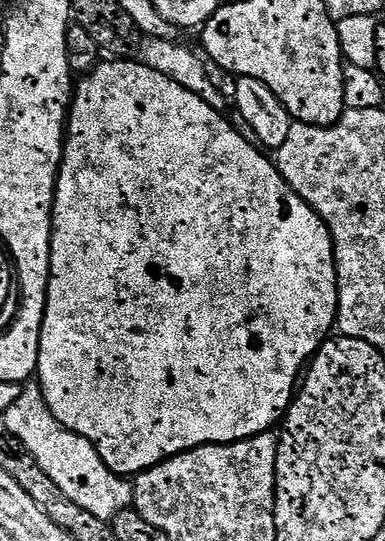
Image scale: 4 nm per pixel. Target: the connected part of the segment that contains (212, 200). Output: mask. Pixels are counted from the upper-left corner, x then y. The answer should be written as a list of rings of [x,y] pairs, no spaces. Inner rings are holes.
[[[115,57],[110,61],[112,63],[103,63],[100,67],[93,68],[80,83],[78,80],[71,96],[71,106],[67,112],[63,156],[59,162],[59,176],[55,182],[55,200],[51,206],[51,276],[47,286],[47,308],[39,338],[37,382],[40,389],[43,390],[47,408],[61,426],[88,439],[97,449],[101,461],[105,461],[105,465],[109,465],[111,471],[124,477],[134,477],[140,475],[142,471],[149,470],[150,467],[157,466],[158,463],[163,463],[166,459],[172,459],[175,455],[179,455],[183,451],[191,451],[195,447],[209,447],[212,443],[240,443],[243,439],[251,439],[254,435],[272,430],[286,416],[287,409],[296,394],[297,384],[300,382],[305,364],[318,351],[323,340],[332,334],[333,328],[336,326],[337,273],[335,272],[333,241],[329,229],[321,221],[321,217],[284,181],[278,166],[268,156],[267,160],[262,155],[264,152],[238,126],[235,128],[226,119],[226,114],[214,111],[196,93],[182,88],[177,82],[155,72],[142,61],[128,61],[122,57]]]

